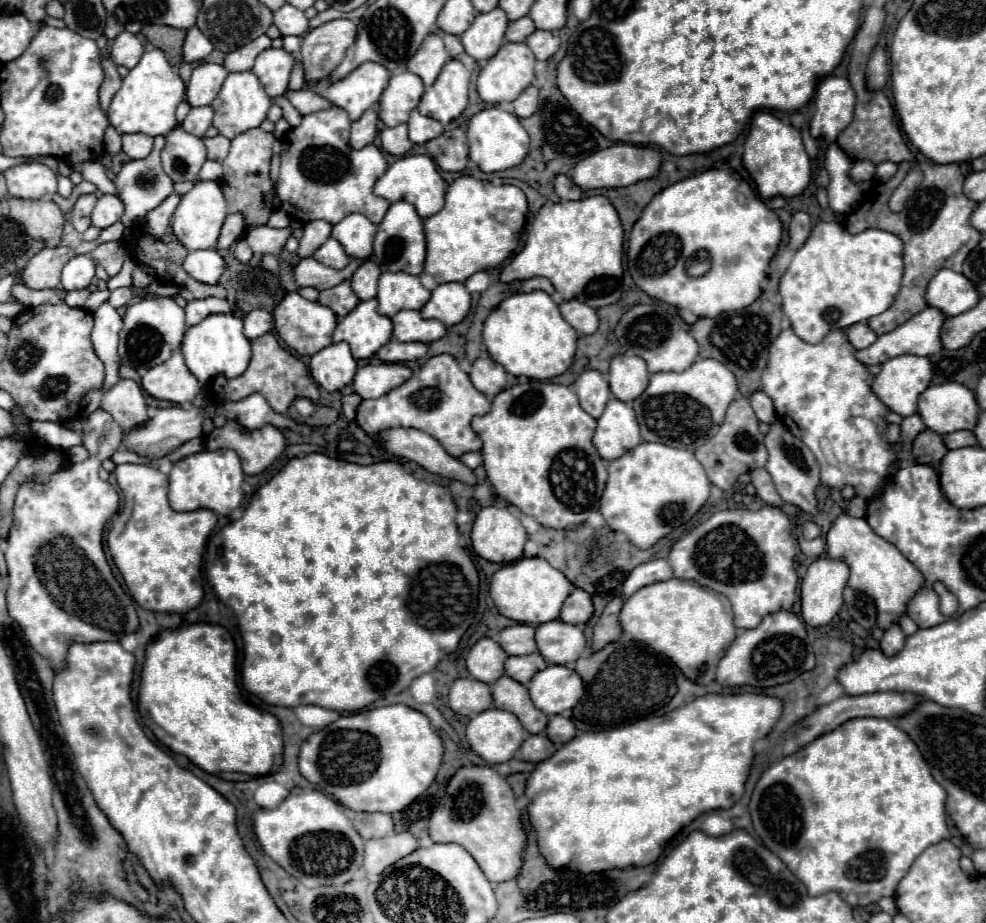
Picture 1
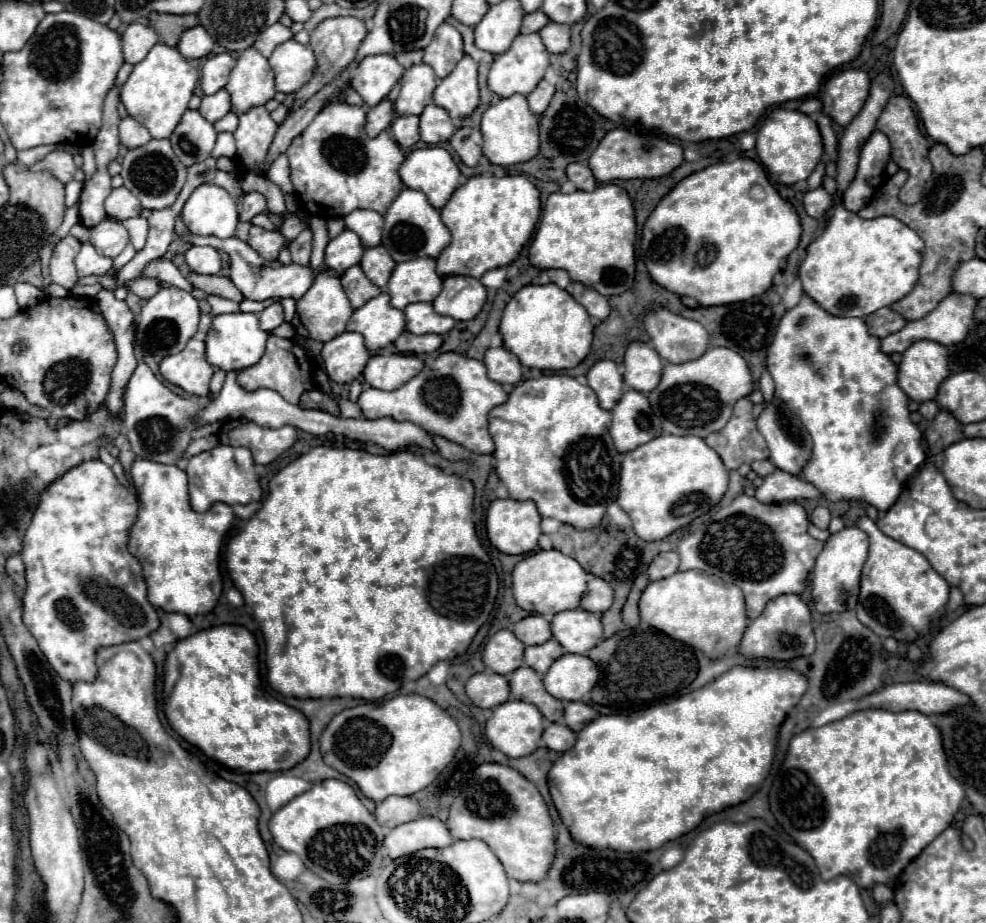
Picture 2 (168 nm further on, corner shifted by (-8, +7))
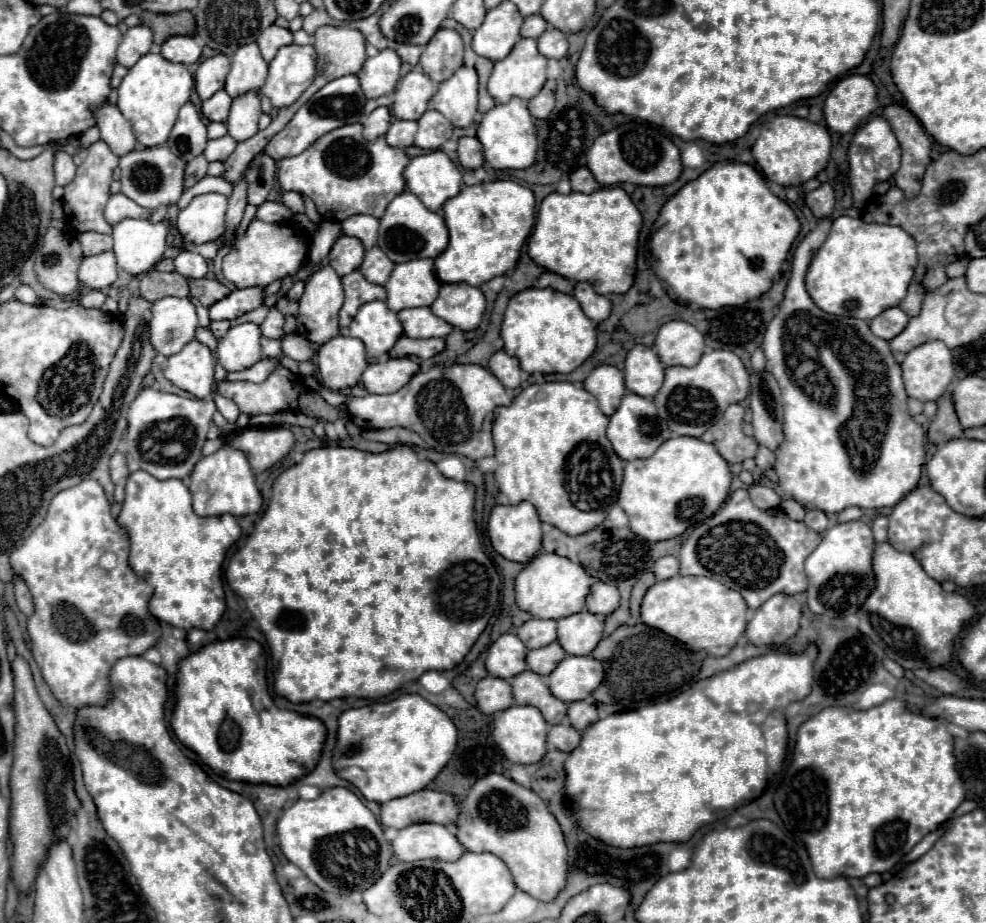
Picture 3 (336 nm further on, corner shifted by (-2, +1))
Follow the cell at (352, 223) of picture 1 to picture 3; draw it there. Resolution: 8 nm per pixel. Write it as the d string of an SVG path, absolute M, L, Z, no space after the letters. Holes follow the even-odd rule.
M351 216L347 220L341 222L341 228L343 228L343 234L347 236L355 236L363 242L365 250L371 250L377 242L377 230L379 230L379 220L373 218L373 216Z

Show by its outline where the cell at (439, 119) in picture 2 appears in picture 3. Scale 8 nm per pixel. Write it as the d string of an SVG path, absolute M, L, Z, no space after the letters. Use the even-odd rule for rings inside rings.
M427 110L419 118L419 130L415 134L415 146L423 150L437 150L445 140L451 138L451 122L437 110Z

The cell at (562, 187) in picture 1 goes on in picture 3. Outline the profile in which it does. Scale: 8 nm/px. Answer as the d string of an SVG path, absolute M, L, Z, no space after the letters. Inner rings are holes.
M579 168L571 174L571 188L573 192L581 192L581 194L591 194L593 190L599 188L599 184L595 182L593 174L587 168Z

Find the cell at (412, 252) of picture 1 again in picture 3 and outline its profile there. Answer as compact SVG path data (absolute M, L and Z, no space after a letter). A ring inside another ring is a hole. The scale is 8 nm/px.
M403 192L399 196L395 196L391 200L391 204L387 206L383 218L381 218L381 226L379 226L379 240L377 246L395 262L409 262L415 258L437 258L449 244L449 236L447 236L447 228L445 228L445 220L427 210L419 198L415 198L415 194L411 192Z

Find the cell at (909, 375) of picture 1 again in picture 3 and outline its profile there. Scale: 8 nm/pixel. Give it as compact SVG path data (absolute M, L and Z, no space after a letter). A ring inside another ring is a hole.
M925 342L905 356L901 370L907 396L921 402L937 400L955 376L953 354L943 342Z

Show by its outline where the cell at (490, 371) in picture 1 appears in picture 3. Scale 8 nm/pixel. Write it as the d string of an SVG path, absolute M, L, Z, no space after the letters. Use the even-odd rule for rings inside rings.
M503 350L495 352L491 358L489 358L489 370L495 374L495 378L499 378L499 382L505 386L505 388L519 388L521 384L521 368L519 368L519 362L517 358L505 354Z

